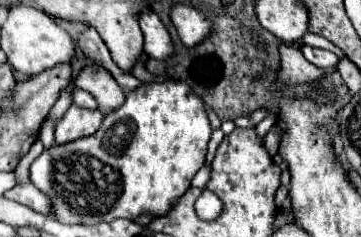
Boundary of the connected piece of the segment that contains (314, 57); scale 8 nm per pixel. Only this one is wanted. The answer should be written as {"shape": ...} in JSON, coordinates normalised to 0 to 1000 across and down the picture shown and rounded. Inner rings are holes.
{"shape":[[[845,190],[834,215],[839,215],[845,249],[861,257],[867,274],[878,274],[878,283],[922,283],[922,274],[939,266],[939,241],[917,215],[900,215],[900,207],[873,207],[873,198]]]}

